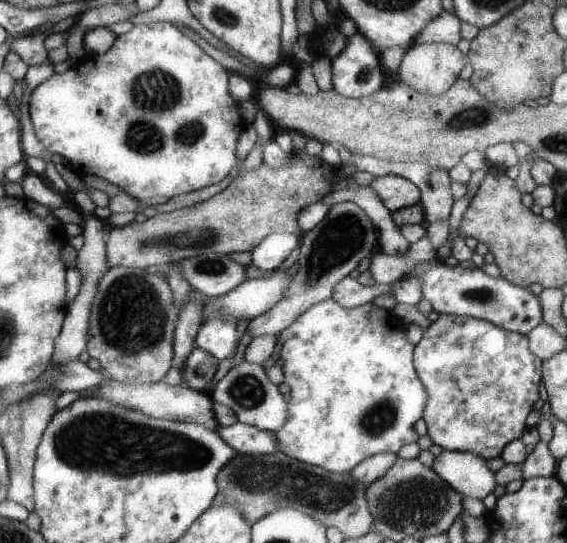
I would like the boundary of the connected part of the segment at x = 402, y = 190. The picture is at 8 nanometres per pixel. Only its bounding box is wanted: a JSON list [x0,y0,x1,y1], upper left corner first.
[370,174,420,213]

